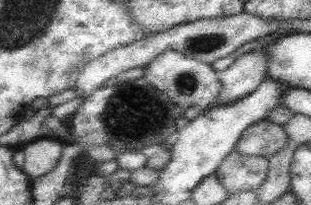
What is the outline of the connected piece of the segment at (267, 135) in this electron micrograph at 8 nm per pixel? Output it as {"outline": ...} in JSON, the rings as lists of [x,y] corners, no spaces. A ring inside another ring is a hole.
{"outline":[[[263,119],[253,126],[247,127],[235,150],[246,156],[263,156],[269,158],[283,150],[287,145],[287,132],[283,126]]]}

